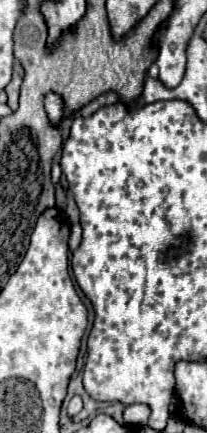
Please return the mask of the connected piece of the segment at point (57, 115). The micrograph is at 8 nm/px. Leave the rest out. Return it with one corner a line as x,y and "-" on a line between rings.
49,93
47,99
45,99
45,109
49,113
49,119
53,125
59,125
61,121
61,115
63,115
63,103
61,103
61,97
57,97
55,93

